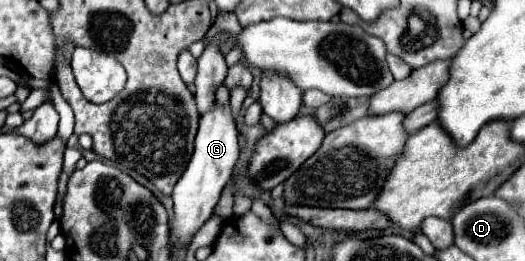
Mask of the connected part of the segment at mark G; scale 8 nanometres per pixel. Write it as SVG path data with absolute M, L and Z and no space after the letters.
M215 102L213 110L209 110L209 114L203 114L199 120L199 132L195 138L193 156L189 160L187 170L173 188L173 204L175 204L175 220L171 226L173 240L181 238L183 242L191 242L193 234L211 218L237 158L239 158L239 140L237 140L235 120L231 114L231 104Z

